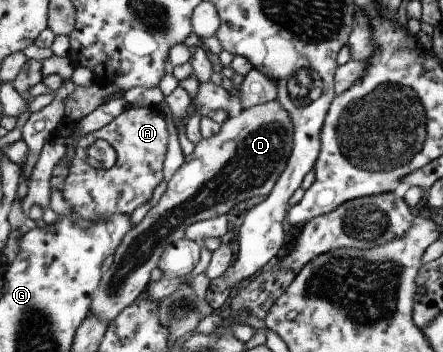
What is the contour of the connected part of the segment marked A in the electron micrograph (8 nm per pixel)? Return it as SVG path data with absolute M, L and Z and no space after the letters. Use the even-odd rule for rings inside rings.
M129 106L103 129L82 136L60 189L70 211L77 213L86 224L94 224L117 213L131 215L141 205L149 203L157 185L163 181L163 161L167 157L171 137L170 124L164 112L150 106ZM97 139L109 141L117 150L117 163L111 169L95 169L87 163L87 149Z

